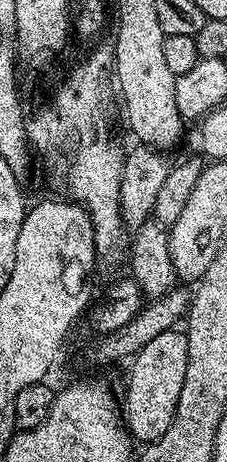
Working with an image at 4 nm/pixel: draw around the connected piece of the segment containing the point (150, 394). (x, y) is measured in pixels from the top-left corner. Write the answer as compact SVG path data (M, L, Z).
M172 329L153 337L145 349L130 360L131 376L127 379L127 396L121 399L121 419L132 440L146 445L155 442L169 429L173 413L177 409L177 397L181 397L181 385L185 381L185 361L189 353L187 336L182 330Z

